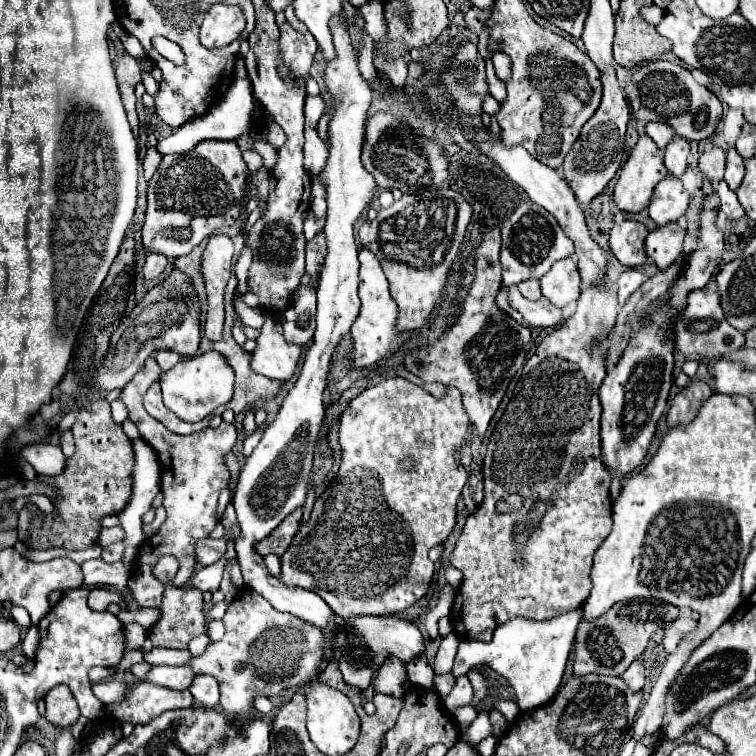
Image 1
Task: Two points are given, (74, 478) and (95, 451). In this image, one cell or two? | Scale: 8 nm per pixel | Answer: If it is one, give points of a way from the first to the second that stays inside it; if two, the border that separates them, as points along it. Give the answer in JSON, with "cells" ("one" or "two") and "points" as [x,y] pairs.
{"cells":"one","points":[[98,473]]}

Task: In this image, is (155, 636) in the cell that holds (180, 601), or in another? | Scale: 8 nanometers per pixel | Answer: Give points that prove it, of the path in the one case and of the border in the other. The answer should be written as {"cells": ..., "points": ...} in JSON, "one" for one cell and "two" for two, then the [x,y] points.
{"cells":"one","points":[[170,618]]}

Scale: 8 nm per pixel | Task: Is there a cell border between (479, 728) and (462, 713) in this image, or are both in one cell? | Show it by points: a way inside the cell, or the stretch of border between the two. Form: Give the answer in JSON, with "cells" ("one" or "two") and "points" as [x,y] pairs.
{"cells":"two","points":[[462,735],[467,726],[479,714]]}

